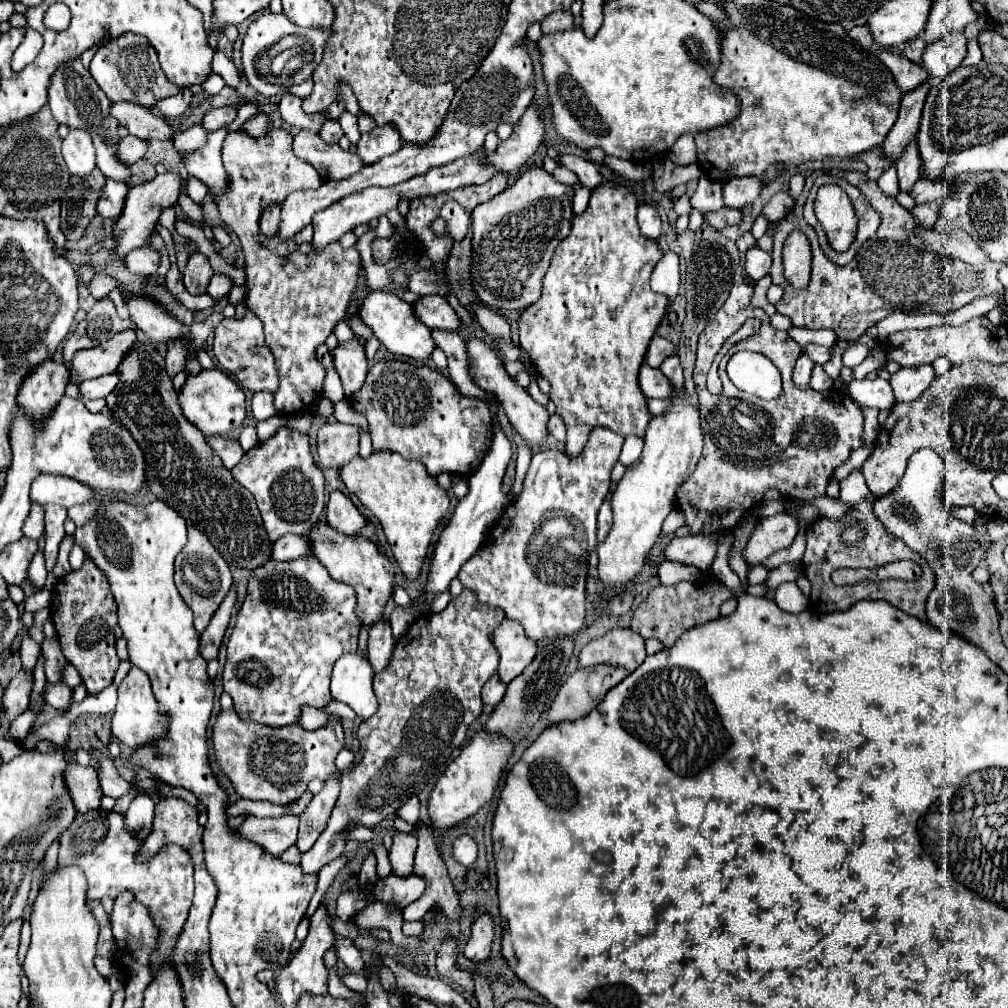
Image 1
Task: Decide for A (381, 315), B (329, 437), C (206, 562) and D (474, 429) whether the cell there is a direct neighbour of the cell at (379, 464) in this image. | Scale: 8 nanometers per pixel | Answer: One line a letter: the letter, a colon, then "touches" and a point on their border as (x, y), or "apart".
A: apart
B: touches (348, 461)
C: apart
D: touches (408, 459)

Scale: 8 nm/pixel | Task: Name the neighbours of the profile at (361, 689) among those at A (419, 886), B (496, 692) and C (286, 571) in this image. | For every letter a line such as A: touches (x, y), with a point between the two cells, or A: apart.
A: apart
B: apart
C: touches (332, 669)

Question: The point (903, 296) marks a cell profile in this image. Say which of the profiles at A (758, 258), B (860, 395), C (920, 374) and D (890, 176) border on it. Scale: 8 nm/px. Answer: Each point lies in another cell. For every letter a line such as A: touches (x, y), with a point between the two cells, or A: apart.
A: touches (771, 261)
B: apart
C: apart
D: touches (882, 191)

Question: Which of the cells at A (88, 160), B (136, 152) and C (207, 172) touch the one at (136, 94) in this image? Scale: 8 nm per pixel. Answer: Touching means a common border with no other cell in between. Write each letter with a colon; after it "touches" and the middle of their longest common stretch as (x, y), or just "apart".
A: apart
B: apart
C: apart

